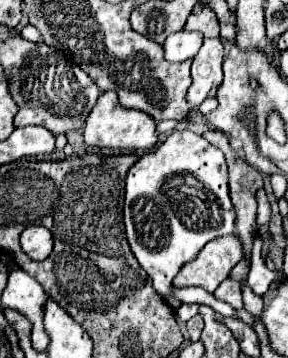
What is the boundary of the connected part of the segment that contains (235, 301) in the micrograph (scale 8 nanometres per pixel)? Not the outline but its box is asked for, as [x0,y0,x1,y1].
[213,279,243,309]

